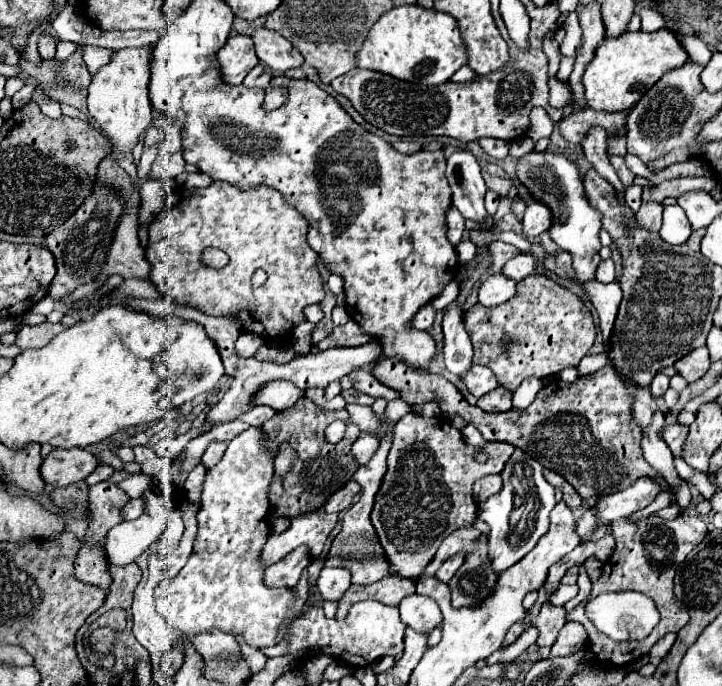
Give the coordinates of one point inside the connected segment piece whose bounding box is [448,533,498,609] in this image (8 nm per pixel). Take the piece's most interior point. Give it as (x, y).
(474, 581)

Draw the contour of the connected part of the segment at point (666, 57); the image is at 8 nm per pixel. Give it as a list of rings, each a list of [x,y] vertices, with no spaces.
[[[658,29],[654,33],[628,31],[618,39],[606,39],[596,49],[594,59],[584,71],[582,83],[586,89],[588,107],[596,111],[624,111],[634,107],[646,89],[652,89],[656,81],[686,65],[690,61],[688,51],[682,47],[678,35],[670,29]]]

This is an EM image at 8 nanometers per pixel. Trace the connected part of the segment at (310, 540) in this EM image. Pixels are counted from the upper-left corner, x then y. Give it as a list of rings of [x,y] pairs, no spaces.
[[[314,511],[302,517],[294,517],[292,525],[286,531],[272,535],[270,541],[264,545],[262,549],[264,563],[272,565],[300,545],[308,545],[312,555],[318,557],[324,551],[326,539],[334,529],[336,521],[338,513],[326,513],[326,511]]]

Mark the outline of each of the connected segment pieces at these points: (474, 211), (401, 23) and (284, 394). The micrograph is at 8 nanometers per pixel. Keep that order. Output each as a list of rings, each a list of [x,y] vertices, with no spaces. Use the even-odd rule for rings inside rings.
[[[460,149],[448,157],[446,179],[452,189],[454,207],[458,207],[462,217],[482,223],[486,217],[484,209],[486,185],[480,173],[480,165],[472,155],[472,151]]]
[[[402,5],[384,13],[368,31],[358,51],[358,67],[422,85],[442,85],[462,65],[466,65],[466,45],[462,43],[458,21],[450,13],[424,9],[420,5]]]
[[[272,381],[258,391],[254,403],[270,405],[276,411],[284,411],[290,409],[300,397],[302,397],[302,389],[298,389],[290,381]]]

